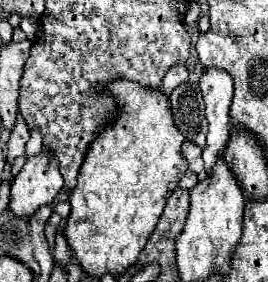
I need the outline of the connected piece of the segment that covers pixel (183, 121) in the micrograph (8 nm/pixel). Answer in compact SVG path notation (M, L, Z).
M195 51L187 61L187 69L189 79L183 85L179 85L169 97L171 113L175 119L175 127L183 133L183 137L199 147L205 147L207 119L203 113L203 95L199 93L199 77L203 75L203 67Z

